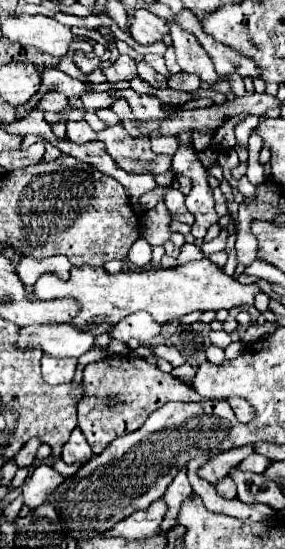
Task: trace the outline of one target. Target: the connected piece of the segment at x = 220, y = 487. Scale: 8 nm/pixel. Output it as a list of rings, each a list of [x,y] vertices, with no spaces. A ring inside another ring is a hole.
[[[227,474],[223,480],[219,480],[219,482],[215,484],[215,490],[217,490],[219,496],[223,496],[223,498],[227,498],[227,500],[237,498],[237,486],[235,486],[231,474]]]

